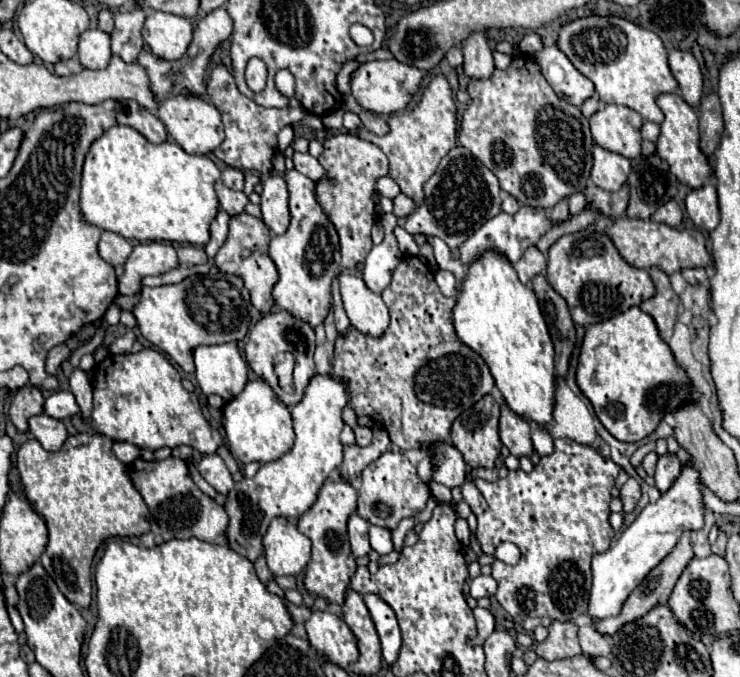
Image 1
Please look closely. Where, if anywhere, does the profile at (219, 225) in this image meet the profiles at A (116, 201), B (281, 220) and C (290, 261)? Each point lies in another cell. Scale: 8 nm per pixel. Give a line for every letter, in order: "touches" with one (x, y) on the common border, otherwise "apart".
A: touches (209, 226)
B: apart
C: apart

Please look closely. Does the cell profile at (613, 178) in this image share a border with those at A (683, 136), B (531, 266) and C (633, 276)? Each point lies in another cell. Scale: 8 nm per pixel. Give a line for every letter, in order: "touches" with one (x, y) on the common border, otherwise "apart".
A: apart
B: apart
C: apart

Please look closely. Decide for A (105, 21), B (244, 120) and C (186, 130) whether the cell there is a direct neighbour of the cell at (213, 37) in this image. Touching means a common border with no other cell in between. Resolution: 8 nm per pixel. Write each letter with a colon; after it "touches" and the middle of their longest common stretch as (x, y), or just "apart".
A: apart
B: touches (205, 87)
C: touches (182, 94)

